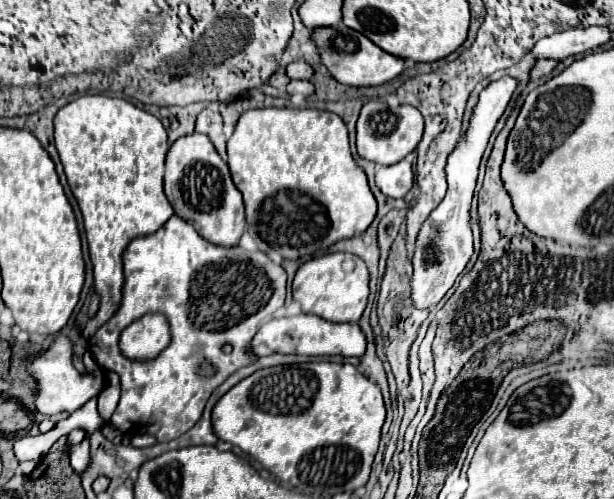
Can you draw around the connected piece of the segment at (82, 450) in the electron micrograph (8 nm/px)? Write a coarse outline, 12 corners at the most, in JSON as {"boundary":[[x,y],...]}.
{"boundary":[[84,440],[70,450],[72,470],[82,476],[90,466],[90,444]]}

